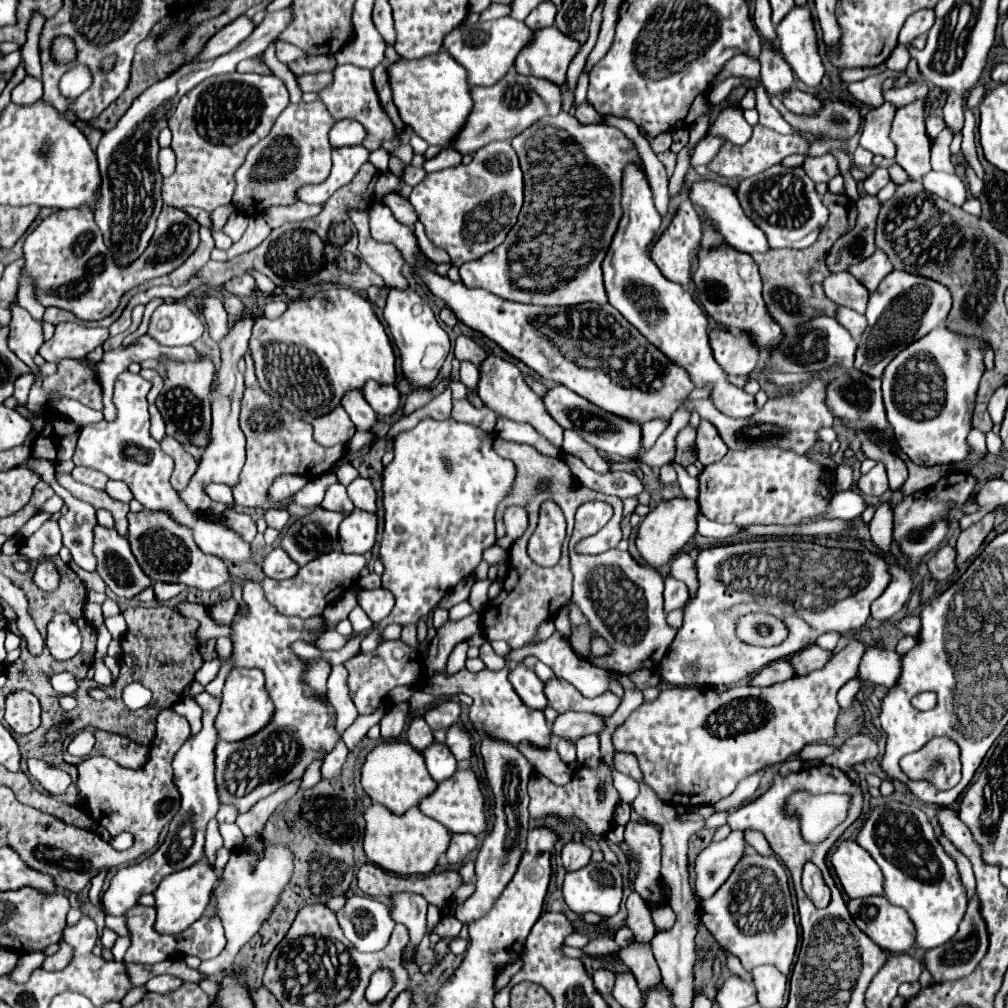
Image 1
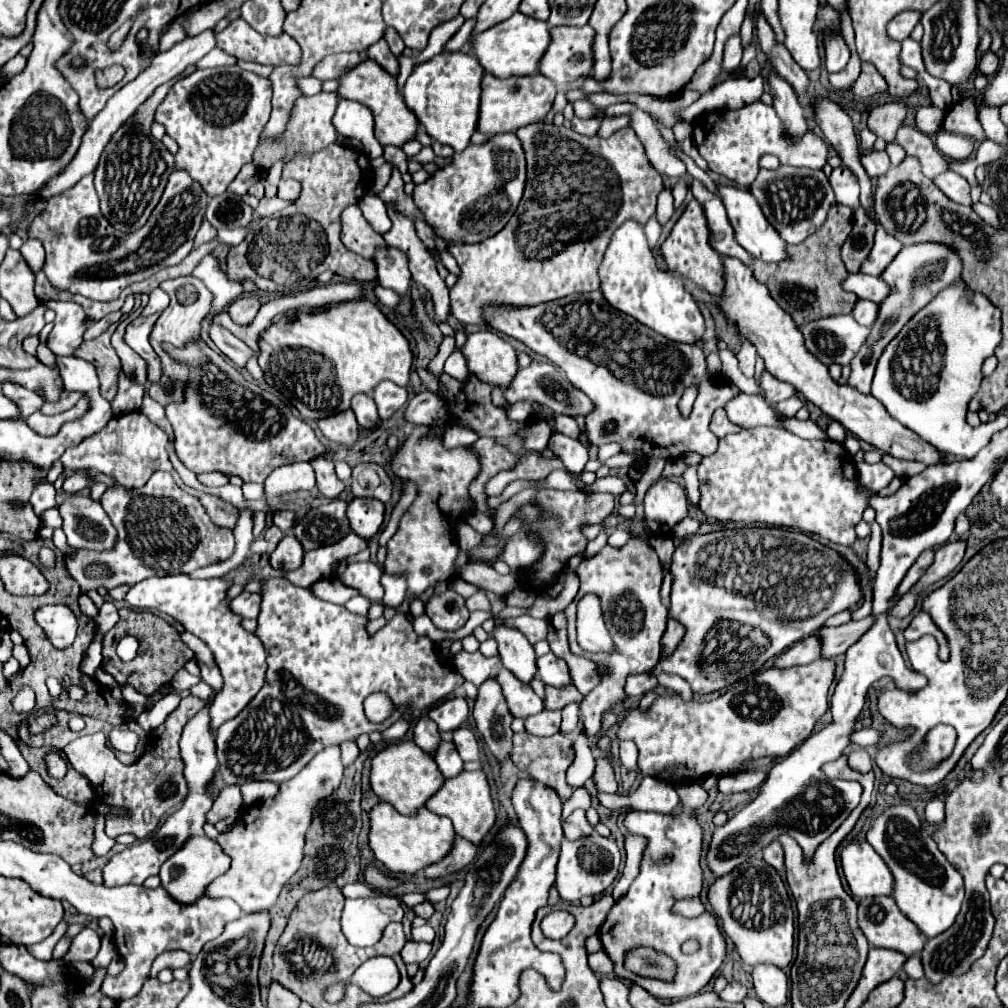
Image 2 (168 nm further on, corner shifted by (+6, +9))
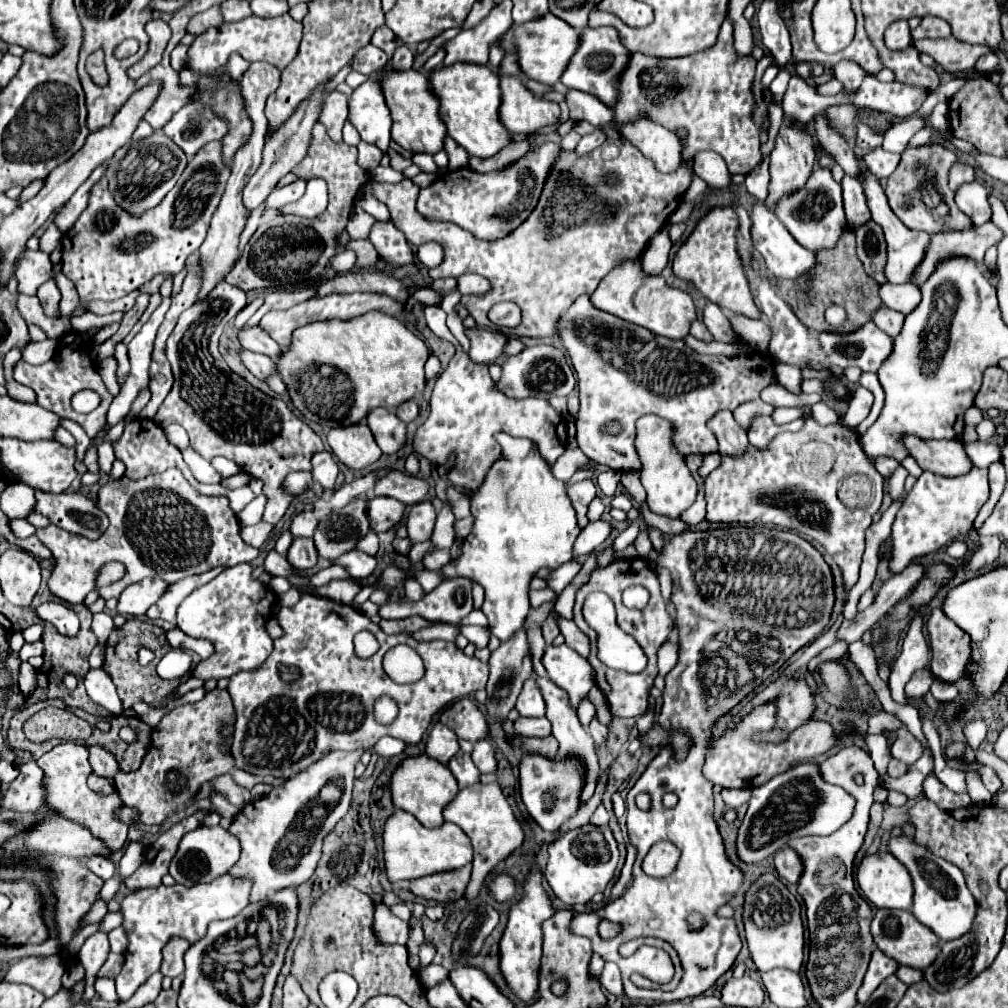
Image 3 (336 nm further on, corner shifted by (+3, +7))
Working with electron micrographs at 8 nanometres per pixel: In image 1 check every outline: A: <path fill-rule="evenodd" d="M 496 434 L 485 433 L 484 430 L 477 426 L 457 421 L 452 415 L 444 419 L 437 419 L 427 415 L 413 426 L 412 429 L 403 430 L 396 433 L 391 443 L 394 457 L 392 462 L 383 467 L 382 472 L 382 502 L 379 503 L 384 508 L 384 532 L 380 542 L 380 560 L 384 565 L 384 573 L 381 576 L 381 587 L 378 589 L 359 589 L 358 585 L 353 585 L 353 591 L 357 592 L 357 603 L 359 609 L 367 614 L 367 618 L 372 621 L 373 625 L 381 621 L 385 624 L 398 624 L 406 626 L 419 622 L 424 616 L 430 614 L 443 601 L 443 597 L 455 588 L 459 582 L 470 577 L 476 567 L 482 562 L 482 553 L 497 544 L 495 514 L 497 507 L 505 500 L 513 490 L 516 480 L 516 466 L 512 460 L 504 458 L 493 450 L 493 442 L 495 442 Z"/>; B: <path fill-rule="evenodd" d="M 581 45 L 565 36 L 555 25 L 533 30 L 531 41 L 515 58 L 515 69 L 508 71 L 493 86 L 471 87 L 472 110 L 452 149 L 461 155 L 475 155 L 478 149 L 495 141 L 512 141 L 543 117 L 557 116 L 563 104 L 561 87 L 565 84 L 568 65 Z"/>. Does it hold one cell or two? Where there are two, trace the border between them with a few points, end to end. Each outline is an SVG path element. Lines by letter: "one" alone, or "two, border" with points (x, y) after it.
A: two, border (380, 587), (387, 589), (394, 599), (394, 604), (385, 620)
B: two, border (514, 70), (524, 75), (542, 77), (545, 80), (553, 81), (560, 87)

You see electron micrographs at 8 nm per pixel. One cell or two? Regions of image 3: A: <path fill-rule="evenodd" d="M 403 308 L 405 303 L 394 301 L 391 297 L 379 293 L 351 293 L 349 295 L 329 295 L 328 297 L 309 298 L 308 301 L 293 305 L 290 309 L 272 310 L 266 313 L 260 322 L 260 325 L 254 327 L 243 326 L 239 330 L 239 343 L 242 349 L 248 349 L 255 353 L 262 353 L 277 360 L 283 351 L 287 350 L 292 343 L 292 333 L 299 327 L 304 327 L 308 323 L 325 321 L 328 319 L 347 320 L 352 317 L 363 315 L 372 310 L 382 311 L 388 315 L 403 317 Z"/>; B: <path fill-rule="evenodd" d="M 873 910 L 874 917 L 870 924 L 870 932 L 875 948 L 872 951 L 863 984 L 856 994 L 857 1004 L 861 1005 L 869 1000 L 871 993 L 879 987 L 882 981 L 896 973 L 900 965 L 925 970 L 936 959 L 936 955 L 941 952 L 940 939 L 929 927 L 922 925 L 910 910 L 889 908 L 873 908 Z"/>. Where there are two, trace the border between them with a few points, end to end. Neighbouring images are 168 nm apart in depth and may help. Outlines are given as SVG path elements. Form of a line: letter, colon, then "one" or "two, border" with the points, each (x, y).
A: two, border (259, 326), (276, 342), (282, 351)
B: two, border (875, 947), (878, 947), (900, 964)

